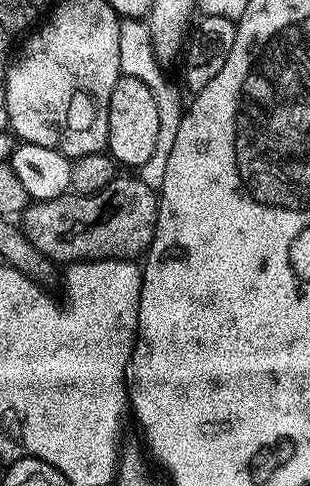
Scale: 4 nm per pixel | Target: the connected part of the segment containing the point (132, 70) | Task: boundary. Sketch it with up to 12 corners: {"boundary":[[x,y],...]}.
{"boundary":[[125,18],[120,73],[153,90],[157,150],[137,170],[159,190],[185,111],[153,54],[149,26]]}

